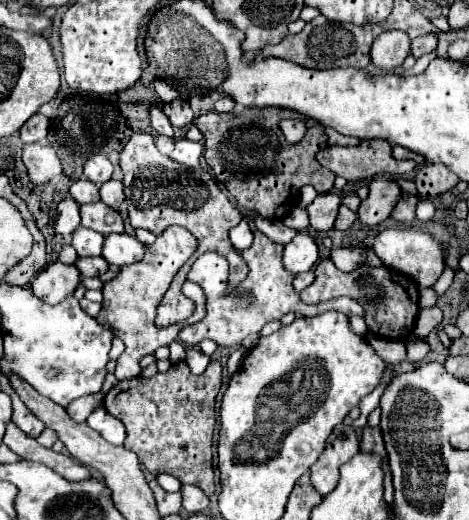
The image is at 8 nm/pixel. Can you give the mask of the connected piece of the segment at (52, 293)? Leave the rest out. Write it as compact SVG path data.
M56 261L38 273L38 277L32 281L32 293L50 305L56 305L72 295L78 283L80 271L76 265L64 265Z

